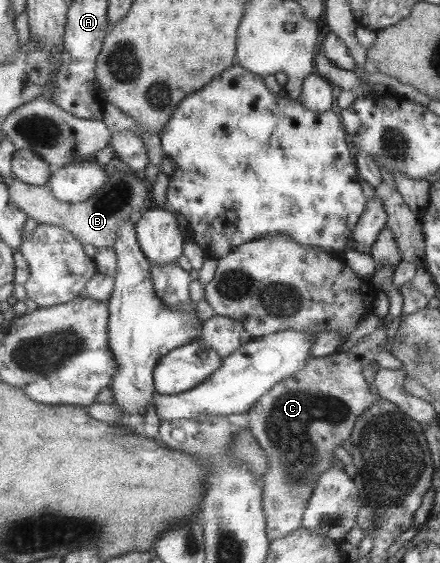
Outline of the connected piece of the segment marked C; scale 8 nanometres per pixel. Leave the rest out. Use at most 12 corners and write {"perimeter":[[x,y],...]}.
{"perimeter":[[382,320],[309,357],[248,412],[269,457],[269,543],[305,523],[321,476],[399,369]]}

